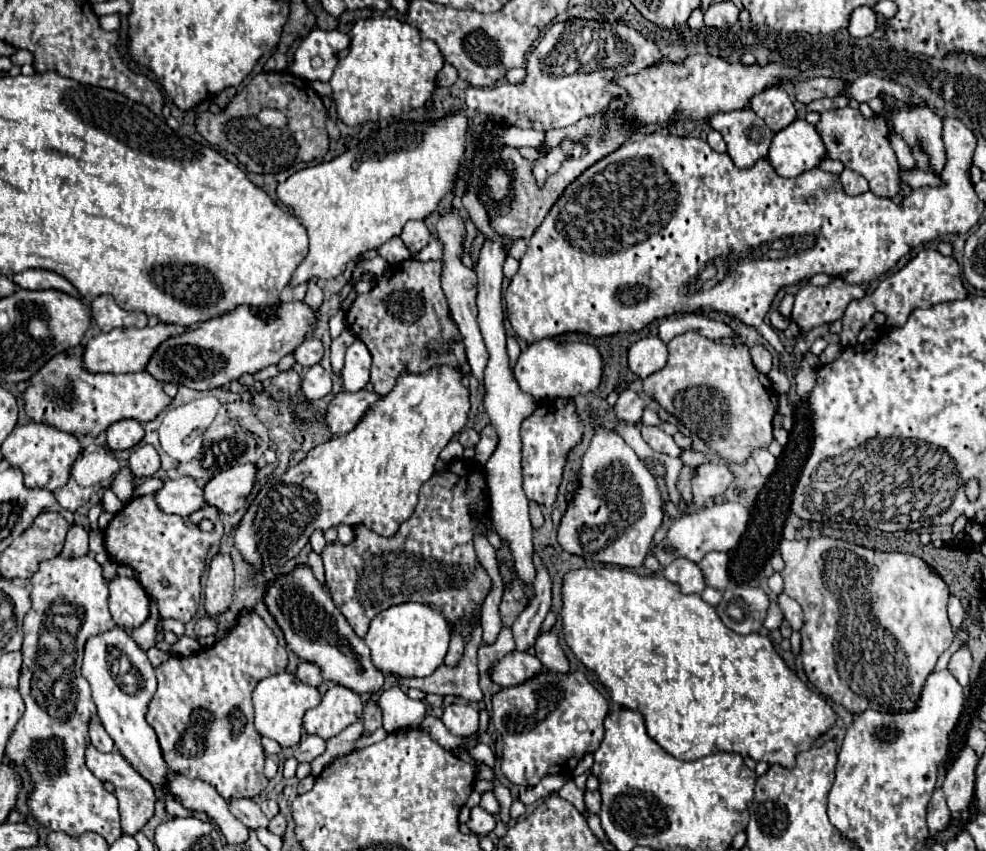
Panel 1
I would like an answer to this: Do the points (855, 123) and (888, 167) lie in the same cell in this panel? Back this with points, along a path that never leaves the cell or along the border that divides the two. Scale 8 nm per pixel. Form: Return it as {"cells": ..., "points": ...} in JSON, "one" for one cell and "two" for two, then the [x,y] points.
{"cells":"one","points":[[858,161]]}

